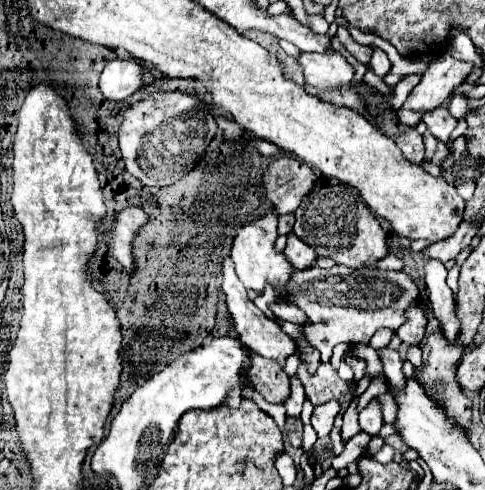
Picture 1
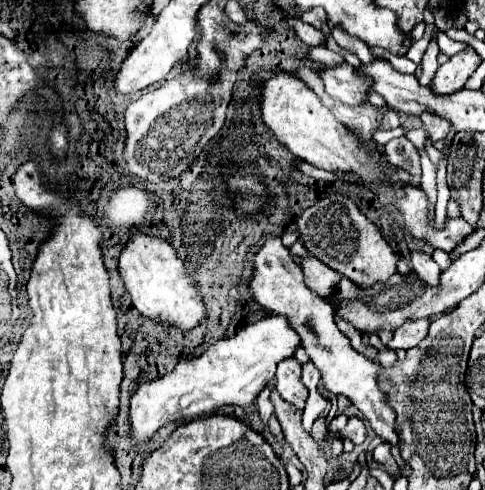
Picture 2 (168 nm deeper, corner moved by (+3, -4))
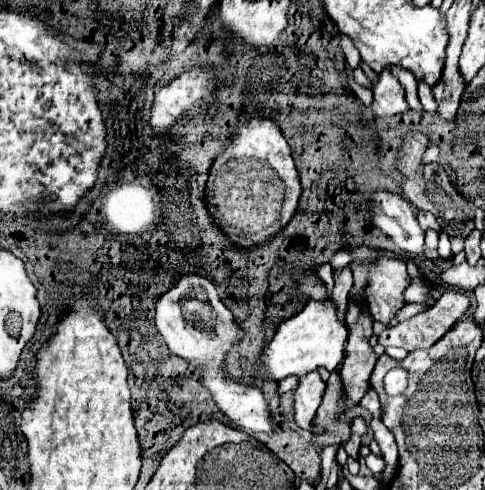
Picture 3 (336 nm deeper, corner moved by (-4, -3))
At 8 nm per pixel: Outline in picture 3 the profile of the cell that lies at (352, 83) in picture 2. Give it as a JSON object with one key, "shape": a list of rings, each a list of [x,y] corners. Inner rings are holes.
{"shape":[[[383,71],[383,75],[379,75],[379,81],[371,87],[371,91],[375,115],[391,117],[409,111],[409,105],[405,101],[405,89],[391,71]]]}

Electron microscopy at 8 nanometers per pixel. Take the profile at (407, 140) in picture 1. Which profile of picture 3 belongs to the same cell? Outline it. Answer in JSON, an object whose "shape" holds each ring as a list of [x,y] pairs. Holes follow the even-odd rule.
{"shape":[[[419,211],[419,213],[417,213],[417,221],[419,221],[419,225],[421,225],[421,229],[423,229],[423,231],[433,229],[433,231],[441,233],[441,225],[439,225],[439,221],[437,221],[437,219],[435,219],[431,213]]]}

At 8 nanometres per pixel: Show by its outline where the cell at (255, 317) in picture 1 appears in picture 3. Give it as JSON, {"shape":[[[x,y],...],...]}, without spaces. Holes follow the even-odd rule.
{"shape":[[[317,371],[301,377],[295,389],[295,421],[301,429],[311,429],[311,421],[315,419],[325,395],[325,387],[327,385],[321,381]]]}

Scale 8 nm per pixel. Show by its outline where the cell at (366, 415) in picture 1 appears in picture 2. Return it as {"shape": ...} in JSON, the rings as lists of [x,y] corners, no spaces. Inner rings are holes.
{"shape":[[[352,416],[346,424],[346,428],[340,430],[340,436],[350,438],[354,444],[362,444],[366,440],[366,424],[360,418]]]}

